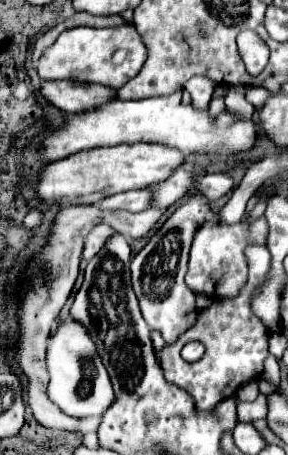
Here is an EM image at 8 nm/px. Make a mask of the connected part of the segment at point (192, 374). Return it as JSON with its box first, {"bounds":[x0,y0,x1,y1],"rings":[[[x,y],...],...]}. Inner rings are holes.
{"bounds":[155,244,271,412],"rings":[[[251,244],[245,248],[245,258],[249,264],[245,288],[241,288],[235,298],[213,300],[213,304],[209,308],[199,310],[197,322],[187,332],[183,332],[177,338],[177,342],[167,344],[163,350],[155,352],[159,366],[165,374],[165,380],[171,384],[177,384],[185,392],[189,392],[189,396],[193,398],[195,408],[199,412],[213,412],[215,406],[227,394],[234,393],[234,389],[236,388],[237,391],[247,380],[253,380],[255,376],[263,374],[263,360],[269,352],[267,350],[267,334],[269,332],[253,316],[253,312],[249,308],[249,298],[253,296],[253,290],[265,280],[271,256],[269,256],[269,250],[265,246]],[[191,340],[197,340],[205,346],[205,354],[197,362],[185,362],[179,354],[181,348]]]}

